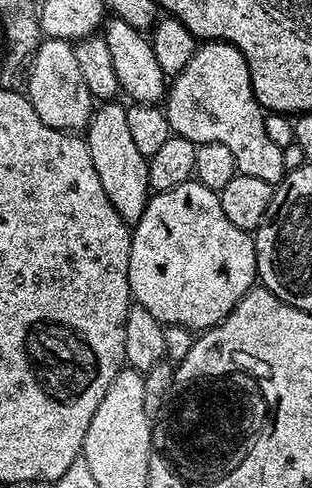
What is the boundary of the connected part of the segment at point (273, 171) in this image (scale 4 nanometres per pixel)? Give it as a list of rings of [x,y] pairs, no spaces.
[[[205,42],[197,47],[191,62],[183,66],[178,76],[172,77],[163,107],[167,114],[170,133],[187,138],[196,145],[203,142],[219,142],[223,146],[228,146],[231,155],[235,157],[235,166],[240,175],[259,178],[260,181],[272,186],[281,183],[281,178],[287,171],[283,166],[282,148],[271,142],[270,135],[267,134],[264,126],[266,113],[253,93],[253,83],[247,62],[243,54],[239,54],[235,45],[224,42]]]

